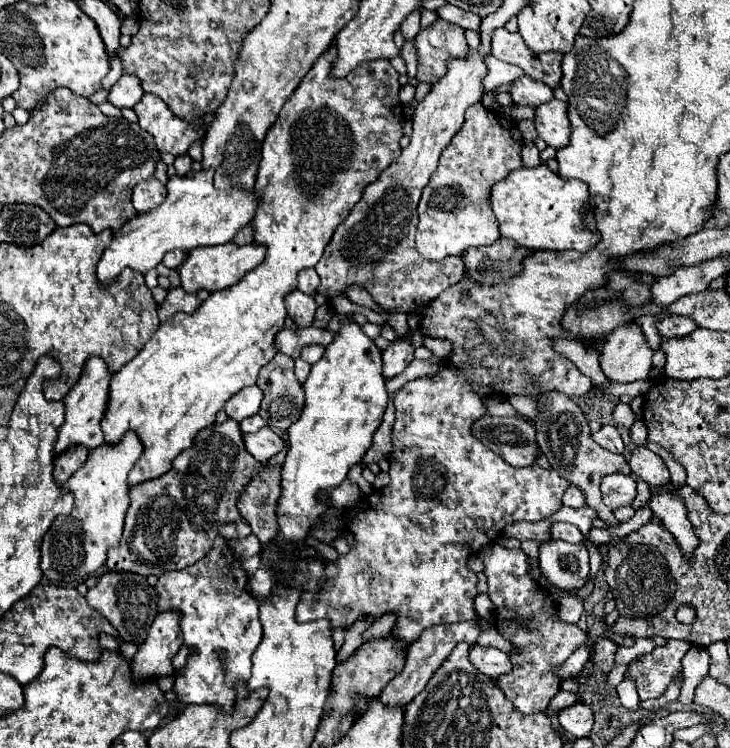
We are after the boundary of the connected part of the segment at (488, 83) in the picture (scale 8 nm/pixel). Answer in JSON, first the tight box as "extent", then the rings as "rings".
{"extent":[484,56,524,92],"rings":[[[494,56],[486,58],[486,66],[488,66],[488,74],[486,74],[486,80],[484,80],[484,90],[486,92],[496,88],[496,86],[502,86],[502,84],[512,84],[514,80],[524,76],[522,68],[506,64],[506,62],[500,62]]]}

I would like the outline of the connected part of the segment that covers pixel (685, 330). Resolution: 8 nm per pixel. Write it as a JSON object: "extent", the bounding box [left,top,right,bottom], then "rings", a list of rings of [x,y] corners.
{"extent":[658,316,698,338],"rings":[[[670,316],[658,324],[658,332],[662,338],[684,338],[690,332],[694,332],[696,328],[698,326],[686,316]]]}

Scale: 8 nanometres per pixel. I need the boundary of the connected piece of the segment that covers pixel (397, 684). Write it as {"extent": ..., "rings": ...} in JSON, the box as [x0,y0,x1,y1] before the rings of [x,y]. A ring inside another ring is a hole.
{"extent":[378,622,480,708],"rings":[[[458,622],[458,624],[440,624],[438,628],[428,628],[426,632],[422,632],[422,640],[418,640],[418,644],[414,644],[414,648],[410,648],[410,656],[406,658],[406,666],[404,670],[394,676],[386,688],[382,688],[378,702],[382,702],[388,708],[396,708],[396,706],[406,706],[418,692],[422,692],[422,688],[426,686],[426,682],[432,678],[432,674],[438,670],[438,666],[442,664],[442,660],[452,652],[452,648],[458,642],[468,642],[474,644],[480,636],[480,624],[478,622]]]}

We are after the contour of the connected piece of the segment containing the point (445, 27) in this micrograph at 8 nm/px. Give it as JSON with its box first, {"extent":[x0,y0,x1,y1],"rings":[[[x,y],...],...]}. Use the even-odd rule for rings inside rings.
{"extent":[416,20,468,82],"rings":[[[436,20],[430,28],[420,30],[416,40],[418,50],[418,74],[420,82],[438,82],[446,72],[446,62],[458,56],[466,56],[468,44],[460,26]]]}

